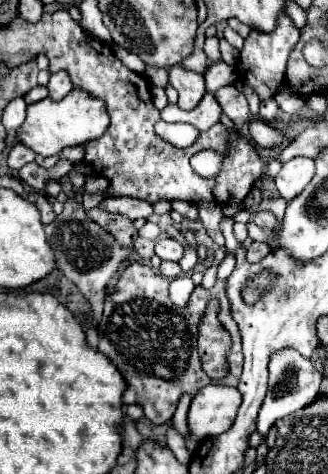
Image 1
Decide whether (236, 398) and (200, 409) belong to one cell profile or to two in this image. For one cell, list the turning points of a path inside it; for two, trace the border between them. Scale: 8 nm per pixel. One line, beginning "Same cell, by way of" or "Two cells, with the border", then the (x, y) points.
Same cell, by way of (210, 404)

